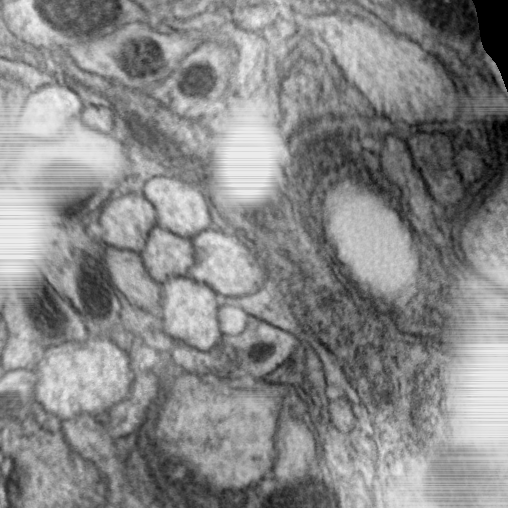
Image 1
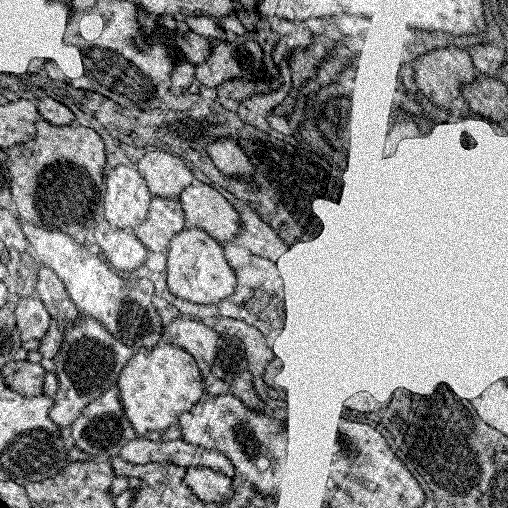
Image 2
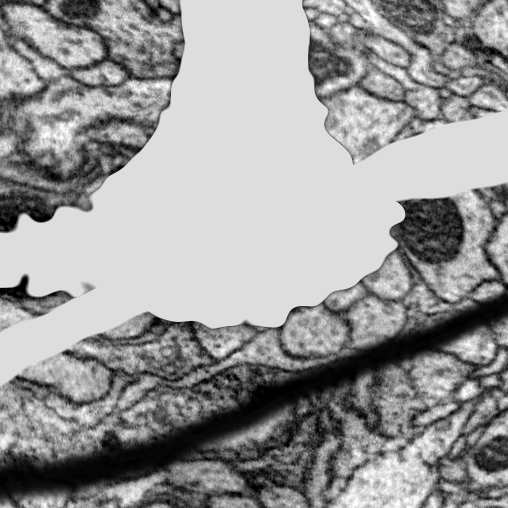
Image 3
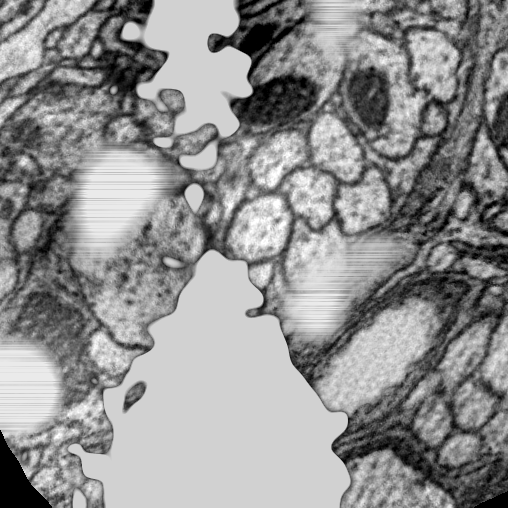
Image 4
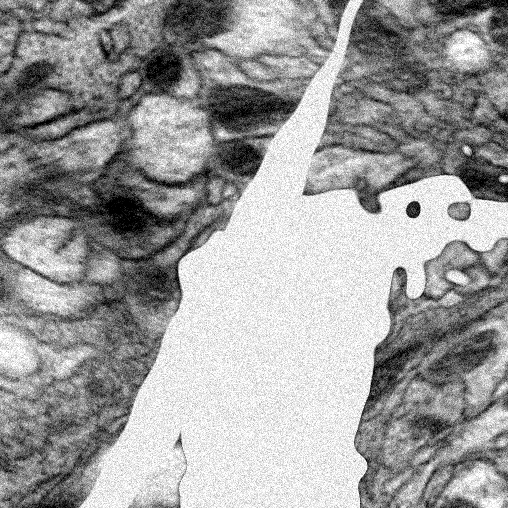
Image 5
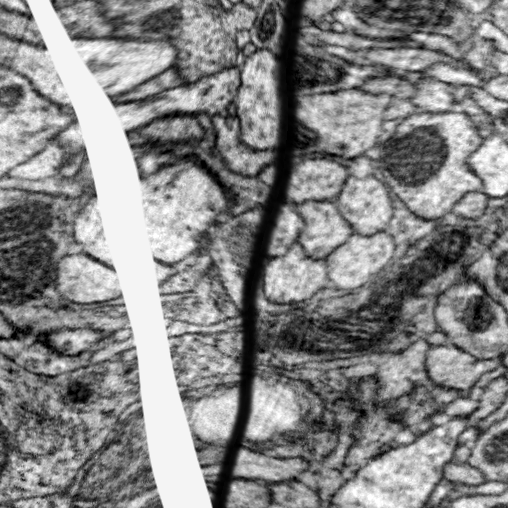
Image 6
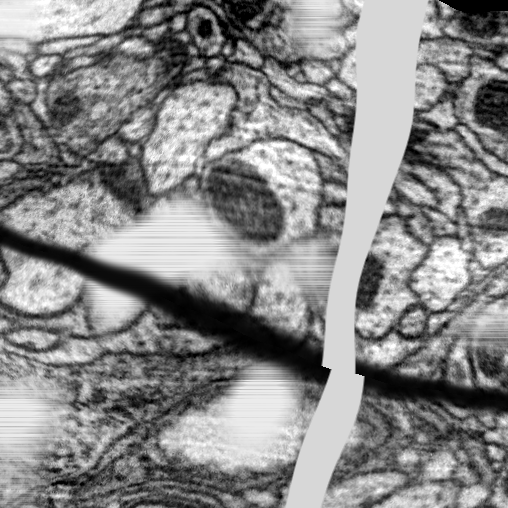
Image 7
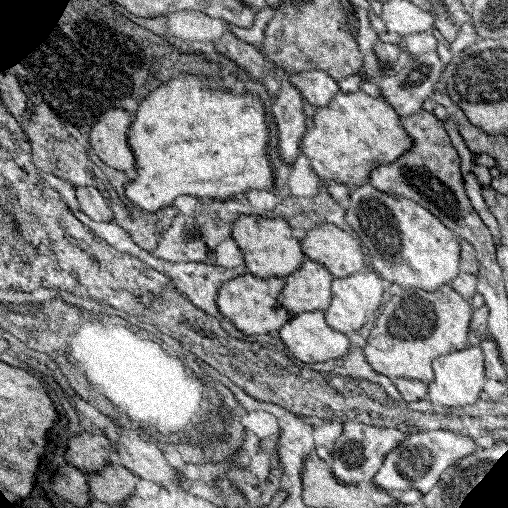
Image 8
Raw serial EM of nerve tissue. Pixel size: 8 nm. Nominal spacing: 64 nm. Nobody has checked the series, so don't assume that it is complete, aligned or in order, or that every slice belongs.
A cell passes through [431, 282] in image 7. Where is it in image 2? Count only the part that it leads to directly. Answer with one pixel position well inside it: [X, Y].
[7, 125]

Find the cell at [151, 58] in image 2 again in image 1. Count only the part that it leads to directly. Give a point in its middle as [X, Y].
[137, 56]

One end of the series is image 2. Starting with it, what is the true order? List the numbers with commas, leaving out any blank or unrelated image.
2, 5, 3, 6, 1, 8, 4, 7

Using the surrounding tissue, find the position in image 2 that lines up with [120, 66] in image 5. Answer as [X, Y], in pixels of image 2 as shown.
[131, 471]

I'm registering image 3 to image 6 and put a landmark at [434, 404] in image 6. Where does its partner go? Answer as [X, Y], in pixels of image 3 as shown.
[429, 406]

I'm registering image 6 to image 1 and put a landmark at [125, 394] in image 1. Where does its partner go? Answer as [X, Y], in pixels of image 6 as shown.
[245, 133]

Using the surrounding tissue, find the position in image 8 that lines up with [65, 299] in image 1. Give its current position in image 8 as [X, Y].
[402, 198]

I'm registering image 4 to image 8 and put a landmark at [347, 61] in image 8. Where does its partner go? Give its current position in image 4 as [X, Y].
[101, 103]

